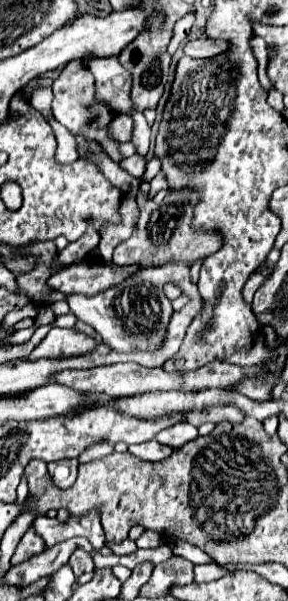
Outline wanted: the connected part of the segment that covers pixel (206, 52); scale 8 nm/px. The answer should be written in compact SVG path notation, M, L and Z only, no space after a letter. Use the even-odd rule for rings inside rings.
M193 40L185 46L185 54L191 58L215 58L219 54L225 54L231 50L231 44L225 40Z

